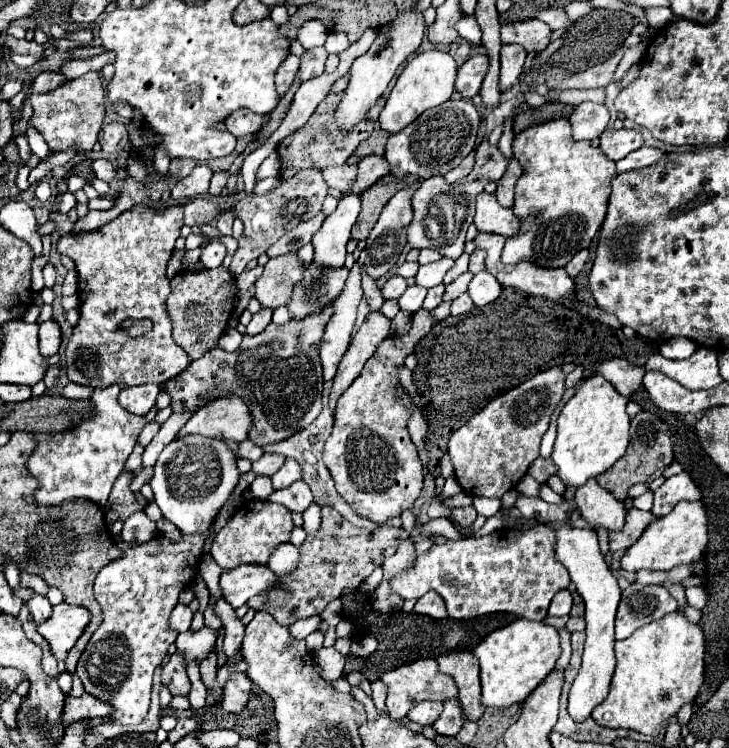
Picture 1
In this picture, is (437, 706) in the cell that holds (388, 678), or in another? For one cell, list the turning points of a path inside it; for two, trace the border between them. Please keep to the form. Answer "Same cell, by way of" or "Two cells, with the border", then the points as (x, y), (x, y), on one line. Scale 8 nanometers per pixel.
Two cells, with the border (407, 716), (407, 713), (417, 703), (420, 703), (421, 701), (433, 700), (443, 702)

